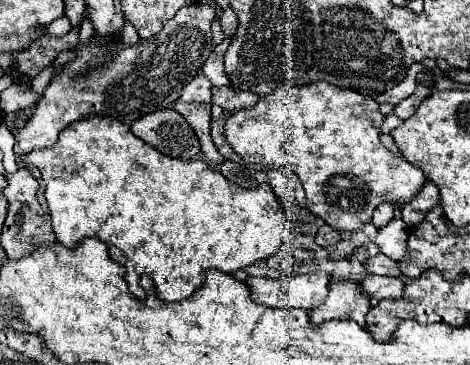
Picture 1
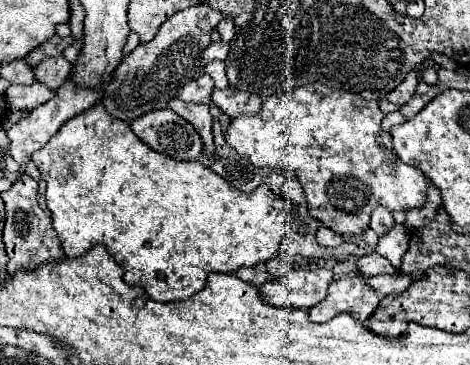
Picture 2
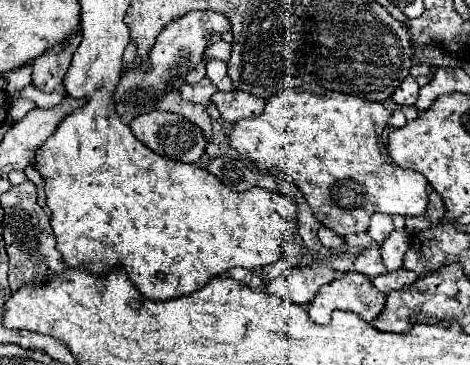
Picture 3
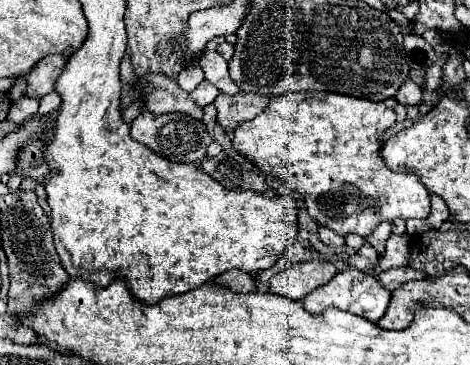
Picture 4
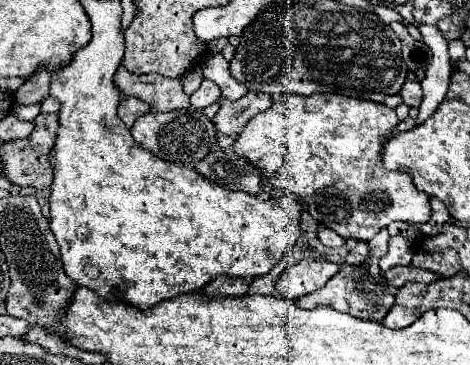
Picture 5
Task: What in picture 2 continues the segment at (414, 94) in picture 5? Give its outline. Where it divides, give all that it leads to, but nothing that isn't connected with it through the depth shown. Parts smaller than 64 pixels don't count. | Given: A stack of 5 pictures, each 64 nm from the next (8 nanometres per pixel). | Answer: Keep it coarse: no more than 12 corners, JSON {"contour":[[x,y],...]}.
{"contour":[[418,70],[384,96],[388,102],[406,104],[416,90]]}

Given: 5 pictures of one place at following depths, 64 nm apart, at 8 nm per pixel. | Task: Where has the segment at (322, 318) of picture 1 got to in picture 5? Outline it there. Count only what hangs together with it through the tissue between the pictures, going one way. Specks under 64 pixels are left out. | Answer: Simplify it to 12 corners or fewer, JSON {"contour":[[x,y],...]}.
{"contour":[[382,228],[370,260],[342,266],[328,284],[296,304],[330,306],[382,322],[394,304],[378,260],[388,248]]}

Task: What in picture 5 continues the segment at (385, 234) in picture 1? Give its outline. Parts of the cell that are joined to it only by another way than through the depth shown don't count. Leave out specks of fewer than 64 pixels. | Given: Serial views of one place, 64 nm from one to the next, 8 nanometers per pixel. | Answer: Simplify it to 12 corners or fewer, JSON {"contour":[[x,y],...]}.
{"contour":[[392,236],[380,270],[406,266],[412,260],[410,240]]}

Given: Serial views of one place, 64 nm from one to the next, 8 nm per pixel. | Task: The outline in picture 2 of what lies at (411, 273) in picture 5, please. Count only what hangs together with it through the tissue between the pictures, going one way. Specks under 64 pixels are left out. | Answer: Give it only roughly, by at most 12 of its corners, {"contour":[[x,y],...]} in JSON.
{"contour":[[404,274],[368,276],[380,296],[402,294],[412,278]]}

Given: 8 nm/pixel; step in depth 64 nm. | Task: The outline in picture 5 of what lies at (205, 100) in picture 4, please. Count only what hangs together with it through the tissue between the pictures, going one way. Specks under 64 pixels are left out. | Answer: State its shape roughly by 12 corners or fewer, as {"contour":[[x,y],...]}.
{"contour":[[204,80],[190,96],[192,108],[206,108],[220,98],[220,88]]}

